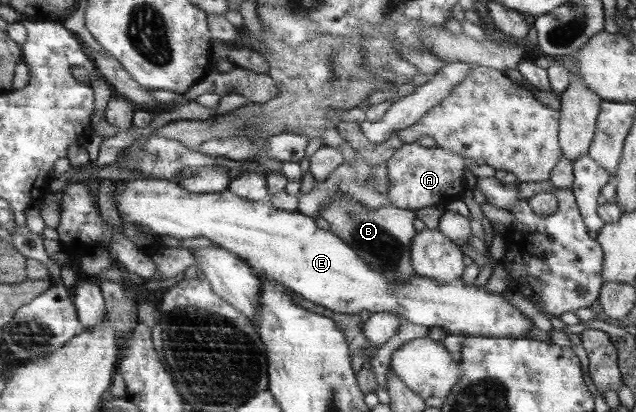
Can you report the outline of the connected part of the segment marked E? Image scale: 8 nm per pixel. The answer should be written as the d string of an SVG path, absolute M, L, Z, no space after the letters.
M132 179L116 182L116 205L123 221L137 225L146 233L154 236L172 236L184 243L188 238L205 236L214 246L221 247L247 261L260 278L281 282L283 286L294 290L300 297L341 314L359 314L370 312L379 314L389 312L403 319L427 328L442 327L447 335L464 335L466 337L493 336L494 338L529 338L532 323L509 302L502 294L489 293L483 287L474 284L469 287L460 278L451 284L438 280L414 276L408 282L388 282L385 274L374 269L353 250L340 236L331 230L317 226L315 217L301 212L287 212L273 205L270 199L250 201L231 192L229 189L220 193L197 194L187 192L177 180L167 179Z

